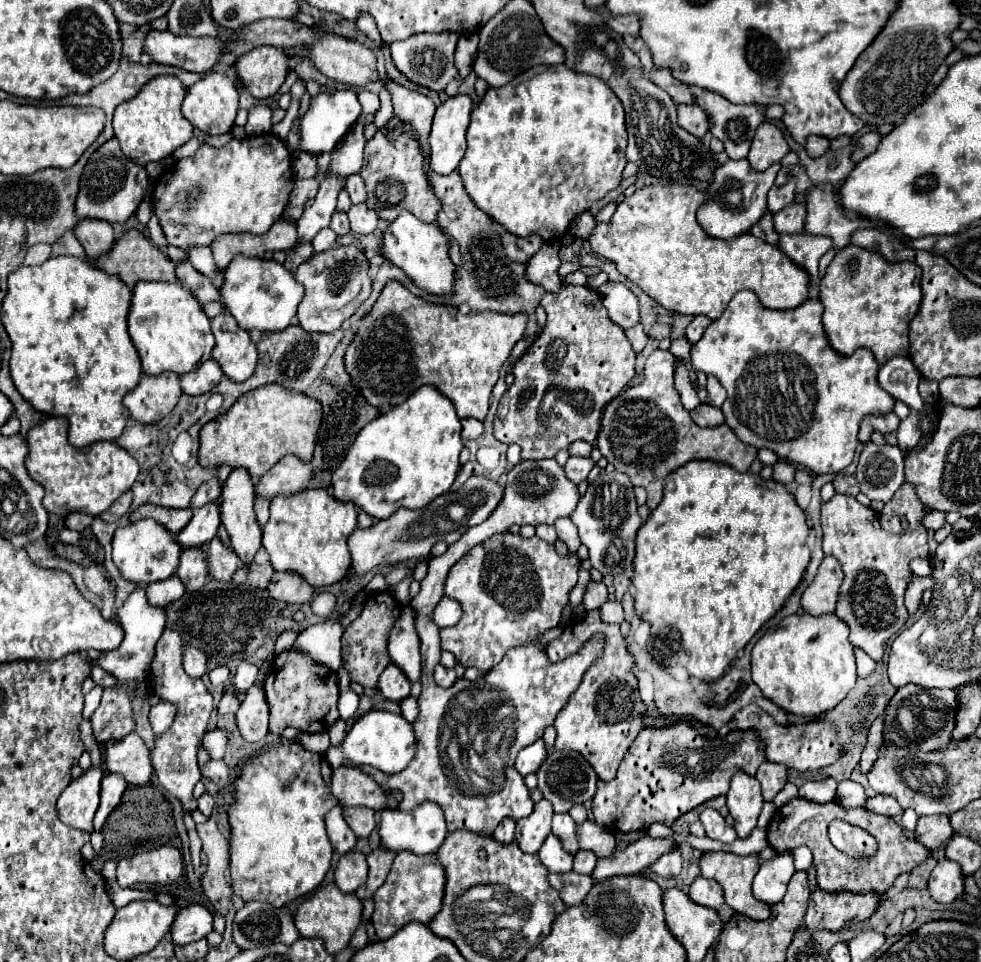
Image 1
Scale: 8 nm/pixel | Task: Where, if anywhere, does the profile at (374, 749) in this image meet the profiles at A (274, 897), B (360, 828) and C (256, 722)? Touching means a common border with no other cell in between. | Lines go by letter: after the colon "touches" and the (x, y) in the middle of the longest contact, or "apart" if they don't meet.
A: touches (328, 763)
B: apart
C: apart

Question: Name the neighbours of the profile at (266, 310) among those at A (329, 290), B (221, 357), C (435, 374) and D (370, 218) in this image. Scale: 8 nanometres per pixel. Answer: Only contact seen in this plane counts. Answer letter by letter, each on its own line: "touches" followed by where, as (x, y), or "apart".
A: touches (303, 294)
B: touches (235, 321)
C: apart
D: apart

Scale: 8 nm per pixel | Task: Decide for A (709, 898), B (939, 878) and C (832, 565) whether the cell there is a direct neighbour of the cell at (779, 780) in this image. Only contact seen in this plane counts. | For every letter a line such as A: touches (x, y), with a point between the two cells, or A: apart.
A: apart
B: apart
C: apart

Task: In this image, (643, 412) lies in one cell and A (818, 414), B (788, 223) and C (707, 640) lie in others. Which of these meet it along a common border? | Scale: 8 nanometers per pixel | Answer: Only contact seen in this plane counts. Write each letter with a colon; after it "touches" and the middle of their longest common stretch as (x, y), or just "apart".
A: touches (739, 436)
B: apart
C: touches (710, 460)

